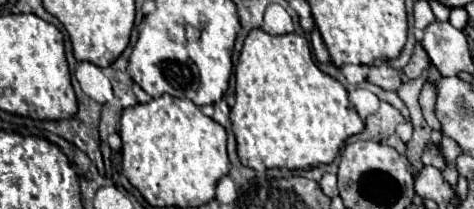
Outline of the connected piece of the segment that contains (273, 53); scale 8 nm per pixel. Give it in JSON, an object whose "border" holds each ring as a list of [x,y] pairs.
{"border":[[[252,29],[236,65],[236,105],[230,111],[242,165],[264,171],[272,167],[308,169],[332,163],[346,139],[364,131],[344,85],[320,71],[304,35],[268,35]]]}

